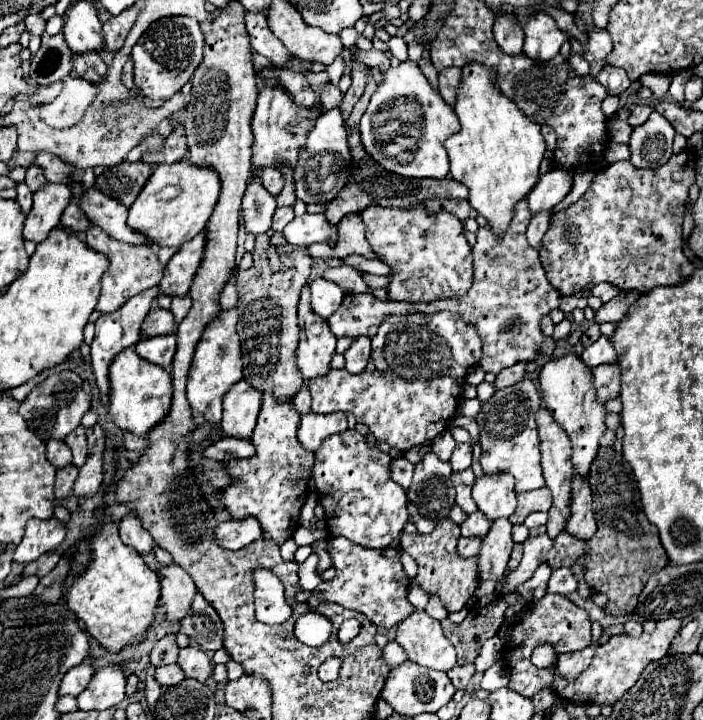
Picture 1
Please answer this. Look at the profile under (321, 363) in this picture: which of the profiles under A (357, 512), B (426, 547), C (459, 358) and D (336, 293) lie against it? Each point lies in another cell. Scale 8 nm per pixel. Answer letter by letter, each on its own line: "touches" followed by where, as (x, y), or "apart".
A: apart
B: apart
C: touches (319, 376)
D: touches (312, 306)

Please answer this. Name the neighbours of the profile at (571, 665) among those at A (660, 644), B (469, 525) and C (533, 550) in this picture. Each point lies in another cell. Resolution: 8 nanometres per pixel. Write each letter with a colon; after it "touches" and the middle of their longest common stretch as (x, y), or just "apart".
A: touches (581, 671)
B: apart
C: apart

